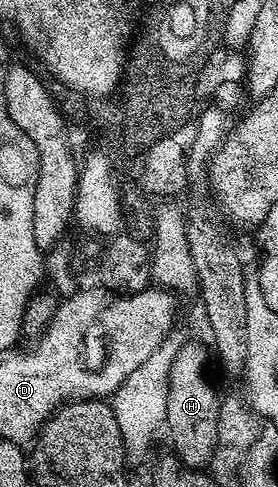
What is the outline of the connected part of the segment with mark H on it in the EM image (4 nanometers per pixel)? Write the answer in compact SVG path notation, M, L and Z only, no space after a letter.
M189 341L182 342L179 353L175 357L175 361L173 362L173 365L171 367L171 377L169 378L169 392L167 393L167 417L165 418L167 431L170 431L169 439L171 442L173 442L174 448L172 447L172 450L175 452L177 458L180 459L186 467L195 467L198 469L208 468L213 462L213 454L215 453L215 449L217 448L217 422L219 421L219 417L222 413L221 399L219 398L219 394L217 395L216 389L213 388L212 381L209 380L209 355L211 359L211 351L208 346L206 347L207 348L205 348L201 343L189 343Z

